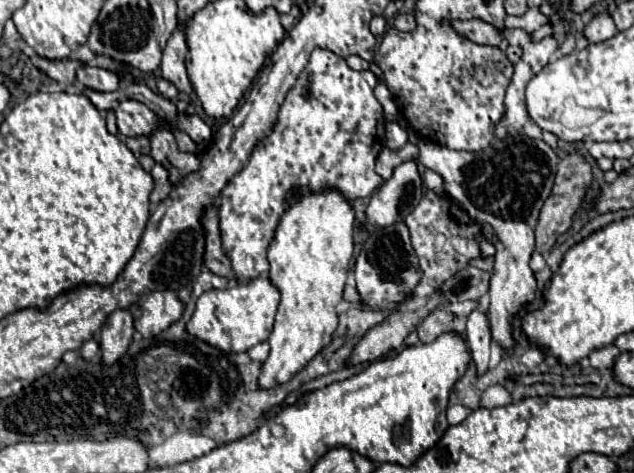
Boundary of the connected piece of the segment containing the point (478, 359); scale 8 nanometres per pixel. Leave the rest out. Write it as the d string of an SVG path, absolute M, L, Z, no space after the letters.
M474 309L468 317L468 329L466 329L466 339L468 347L472 351L476 371L484 375L488 371L488 359L490 359L490 327L488 327L488 317L486 313L480 313Z

